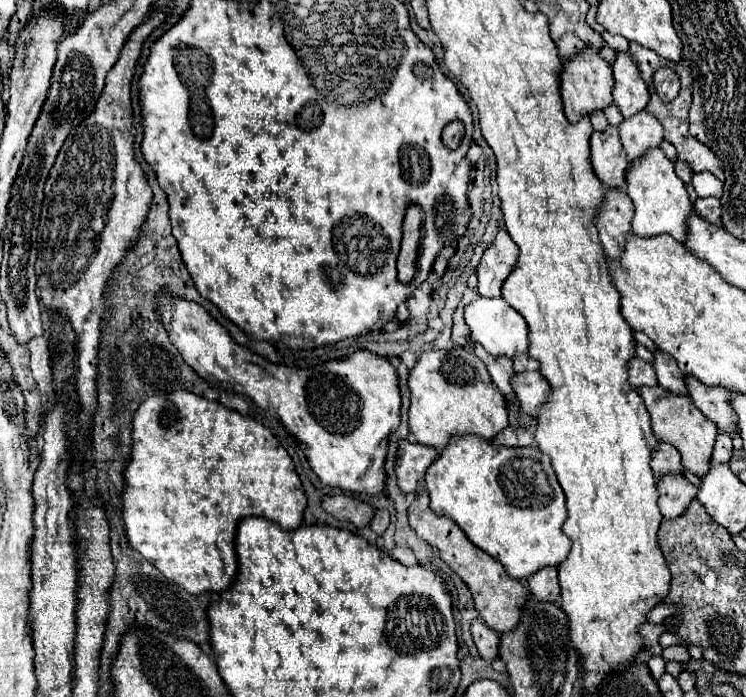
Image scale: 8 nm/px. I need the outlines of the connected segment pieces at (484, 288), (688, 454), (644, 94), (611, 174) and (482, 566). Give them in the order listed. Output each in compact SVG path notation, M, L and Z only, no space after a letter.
M501 228L495 242L485 250L477 276L479 276L479 294L485 298L499 298L501 296L501 286L515 268L519 250L517 244L509 238L509 234Z
M643 386L637 390L651 414L651 426L657 438L663 438L665 442L669 442L671 446L675 446L679 450L679 454L683 456L683 466L693 472L695 476L703 476L707 474L707 466L711 460L711 450L717 438L717 426L713 422L709 422L699 410L697 406L691 402L689 396L679 396L673 394L669 390L663 390L661 386L649 388Z
M617 54L613 64L615 88L613 88L613 102L619 108L623 118L631 118L637 112L645 110L649 102L649 90L639 76L637 64L629 58L629 54Z
M609 126L605 132L593 132L591 136L591 162L597 178L607 188L625 188L625 172L629 160L623 154L619 130Z
M419 494L417 500L411 504L409 524L425 542L429 542L433 548L437 548L441 560L465 580L465 584L469 586L469 590L473 594L475 610L485 620L485 624L499 634L513 630L515 622L519 622L523 602L527 602L527 598L529 598L529 590L519 580L511 580L507 576L507 572L503 570L503 564L499 564L495 558L491 558L483 550L479 550L475 544L471 544L469 538L463 534L463 530L459 530L459 526L455 526L455 522L451 522L443 516L437 516L429 508L427 494Z

